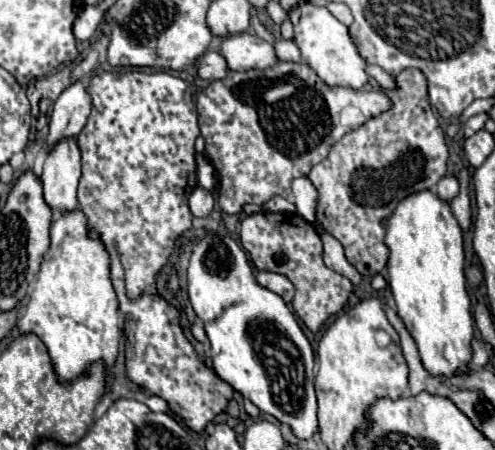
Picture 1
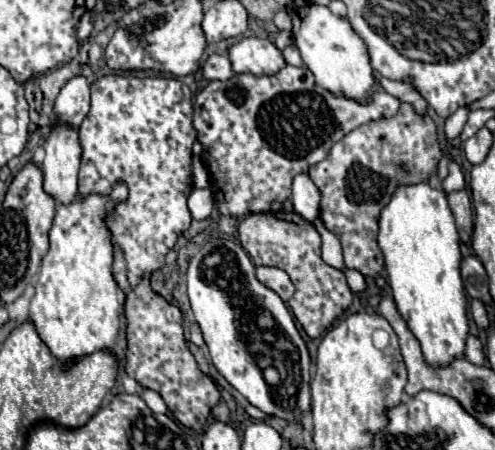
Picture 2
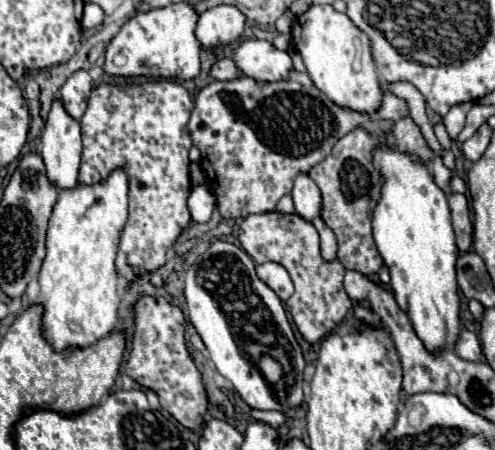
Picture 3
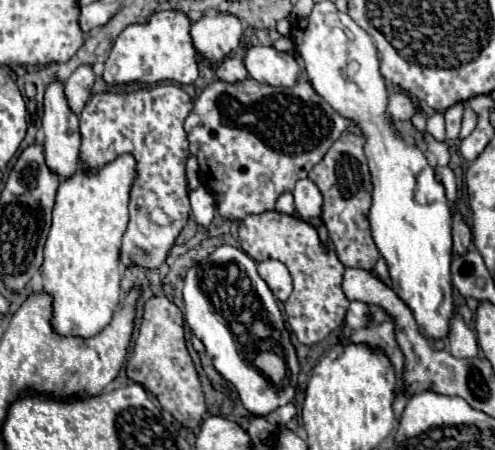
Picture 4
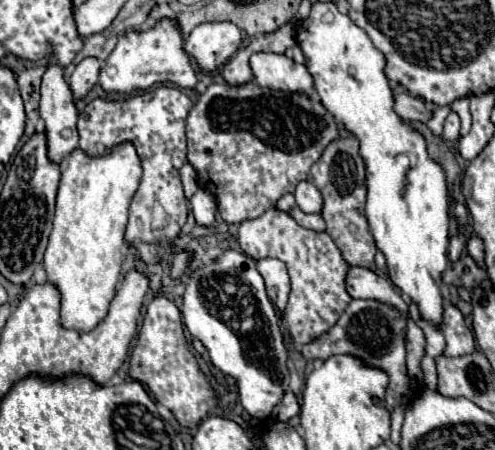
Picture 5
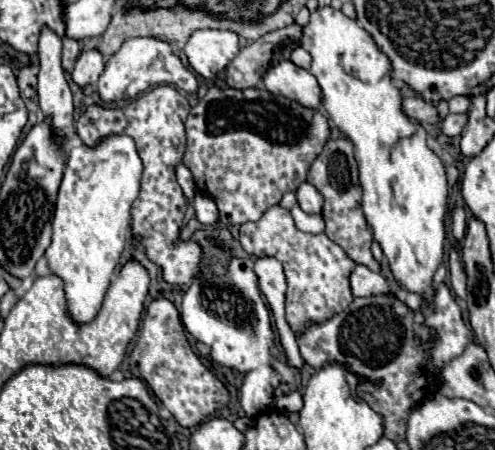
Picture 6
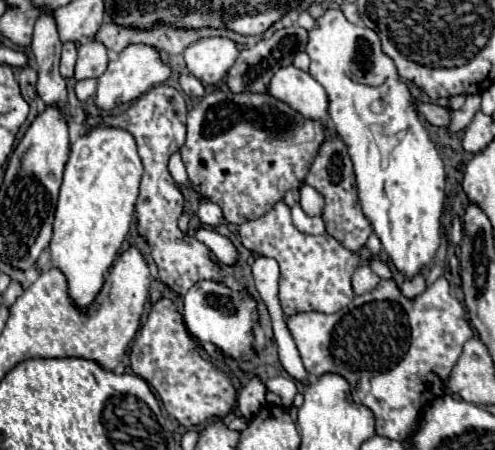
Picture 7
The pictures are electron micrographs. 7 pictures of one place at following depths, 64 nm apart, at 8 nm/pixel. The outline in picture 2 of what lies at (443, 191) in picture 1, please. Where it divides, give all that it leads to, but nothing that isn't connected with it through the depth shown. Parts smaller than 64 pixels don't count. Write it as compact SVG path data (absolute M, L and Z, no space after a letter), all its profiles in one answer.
M450 160L448 162L448 178L442 182L442 190L444 192L454 192L454 190L462 190L466 184L464 184L464 176L462 176L462 170L460 170L460 166L454 162L454 160Z

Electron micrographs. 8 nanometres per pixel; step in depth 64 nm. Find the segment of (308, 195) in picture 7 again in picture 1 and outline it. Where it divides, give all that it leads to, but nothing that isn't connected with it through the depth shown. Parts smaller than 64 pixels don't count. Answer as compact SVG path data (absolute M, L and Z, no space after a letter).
M302 176L302 178L296 178L292 182L292 202L298 210L298 214L308 220L308 222L314 222L316 220L316 202L318 202L318 192L314 188L314 184Z

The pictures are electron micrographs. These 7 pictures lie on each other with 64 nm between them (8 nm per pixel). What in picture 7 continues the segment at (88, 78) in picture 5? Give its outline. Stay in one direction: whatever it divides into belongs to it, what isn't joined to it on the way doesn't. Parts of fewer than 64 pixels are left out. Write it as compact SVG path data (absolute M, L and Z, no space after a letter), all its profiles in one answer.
M94 38L82 42L78 46L78 60L76 60L76 80L84 78L98 78L104 74L108 64L106 46L96 42Z

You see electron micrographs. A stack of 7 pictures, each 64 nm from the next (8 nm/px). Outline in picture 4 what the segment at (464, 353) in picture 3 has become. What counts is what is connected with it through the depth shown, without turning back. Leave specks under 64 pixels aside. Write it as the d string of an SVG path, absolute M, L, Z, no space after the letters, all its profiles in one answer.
M454 312L454 316L450 318L448 346L450 346L450 354L456 356L456 358L474 358L474 356L478 356L476 334L464 324L464 320L458 312Z

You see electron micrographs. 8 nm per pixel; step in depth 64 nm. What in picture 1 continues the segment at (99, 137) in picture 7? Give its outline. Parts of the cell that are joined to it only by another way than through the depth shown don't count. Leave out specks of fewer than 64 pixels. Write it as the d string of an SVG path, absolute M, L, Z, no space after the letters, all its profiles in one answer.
M80 208L62 212L50 226L50 238L50 250L42 260L38 282L30 294L28 310L16 326L16 332L34 332L46 344L60 382L72 382L96 360L102 360L106 368L114 366L122 334L118 326L118 298L110 282L110 256L102 240L90 238L88 220Z

